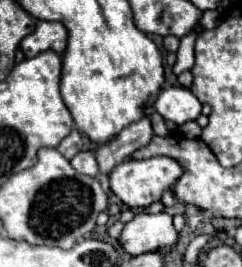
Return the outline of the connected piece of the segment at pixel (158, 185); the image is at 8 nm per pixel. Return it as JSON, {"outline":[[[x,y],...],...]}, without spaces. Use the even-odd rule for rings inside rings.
{"outline":[[[157,156],[157,158],[147,158],[147,160],[127,160],[115,166],[109,174],[109,188],[127,204],[129,208],[145,208],[151,202],[159,202],[161,194],[173,186],[173,182],[181,176],[181,166],[177,160],[167,158],[167,156]]]}

